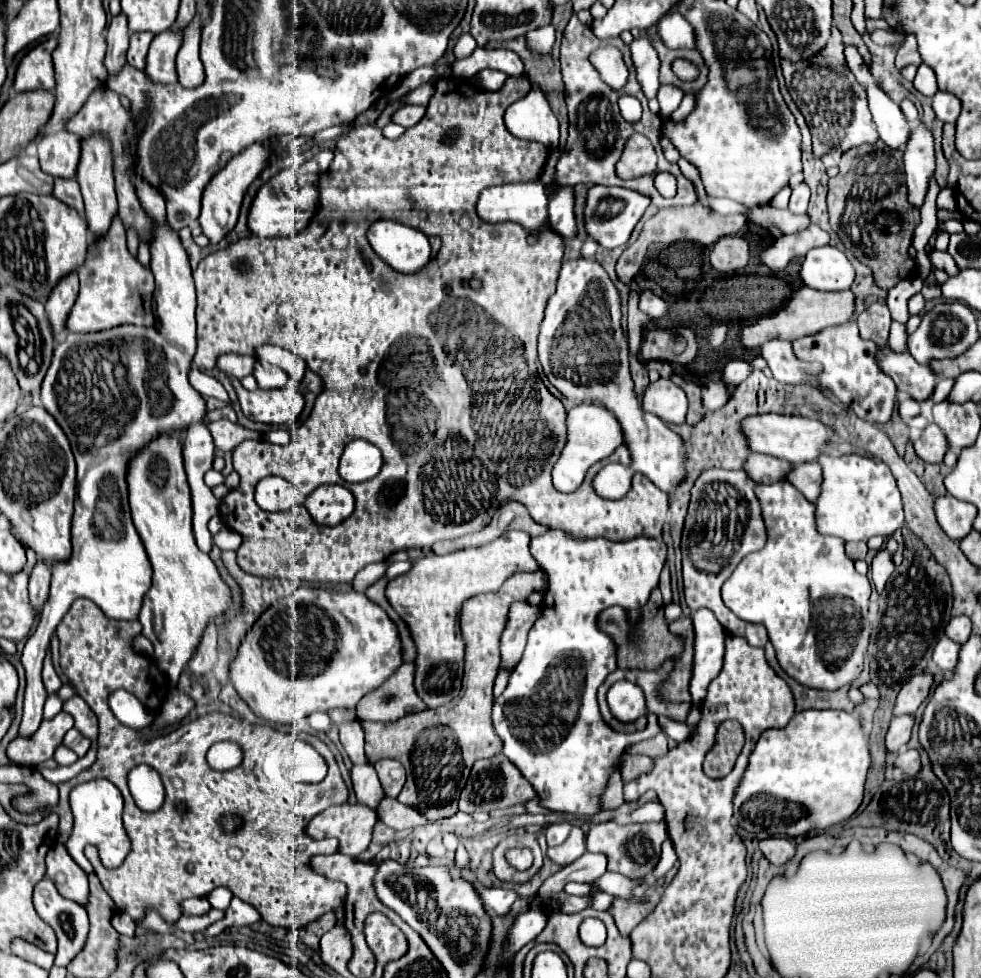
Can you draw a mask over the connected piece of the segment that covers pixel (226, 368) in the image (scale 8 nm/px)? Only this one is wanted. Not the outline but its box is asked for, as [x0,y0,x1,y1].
[218,353,254,379]

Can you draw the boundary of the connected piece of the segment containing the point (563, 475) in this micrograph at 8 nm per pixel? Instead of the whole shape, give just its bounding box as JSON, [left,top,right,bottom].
[552,403,622,491]

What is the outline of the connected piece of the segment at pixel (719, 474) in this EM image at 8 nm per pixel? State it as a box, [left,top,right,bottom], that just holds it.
[682,469,768,647]

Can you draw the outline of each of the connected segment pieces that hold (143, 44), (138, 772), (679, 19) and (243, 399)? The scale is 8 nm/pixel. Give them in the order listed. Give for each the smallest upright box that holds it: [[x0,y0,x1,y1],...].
[[126,33,154,71],[128,765,164,811],[658,13,696,49],[234,381,304,425]]

